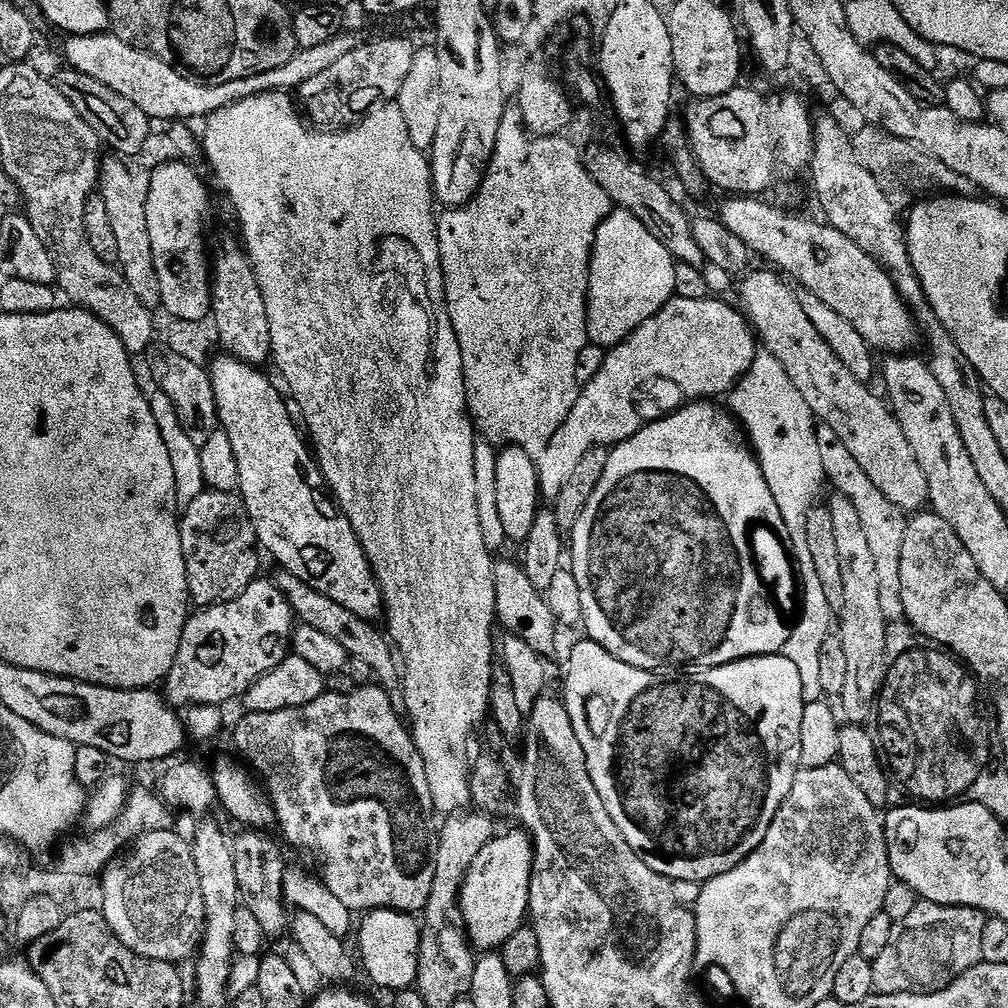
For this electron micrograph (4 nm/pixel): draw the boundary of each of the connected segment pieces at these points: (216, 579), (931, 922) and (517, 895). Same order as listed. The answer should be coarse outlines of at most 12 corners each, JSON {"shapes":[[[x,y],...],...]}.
{"shapes":[[[205,490],[180,516],[197,609],[238,598],[261,575],[236,492]],[[920,900],[872,961],[876,992],[930,993],[981,963],[975,908]],[[493,835],[460,888],[480,954],[525,927],[532,838]]]}

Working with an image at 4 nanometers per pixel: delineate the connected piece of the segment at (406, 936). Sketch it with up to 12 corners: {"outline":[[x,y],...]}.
{"outline":[[375,908],[358,960],[389,993],[415,985],[421,925]]}

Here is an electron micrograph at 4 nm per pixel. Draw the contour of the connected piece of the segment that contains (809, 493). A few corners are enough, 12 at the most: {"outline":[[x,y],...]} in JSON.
{"outline":[[757,351],[727,400],[790,530],[804,583],[782,655],[805,701],[834,609],[806,514],[826,484],[818,421],[782,362]]}

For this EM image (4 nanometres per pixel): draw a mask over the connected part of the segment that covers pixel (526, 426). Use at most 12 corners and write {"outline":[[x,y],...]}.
{"outline":[[505,107],[439,213],[481,437],[539,458],[582,385],[613,211],[564,134]]}

